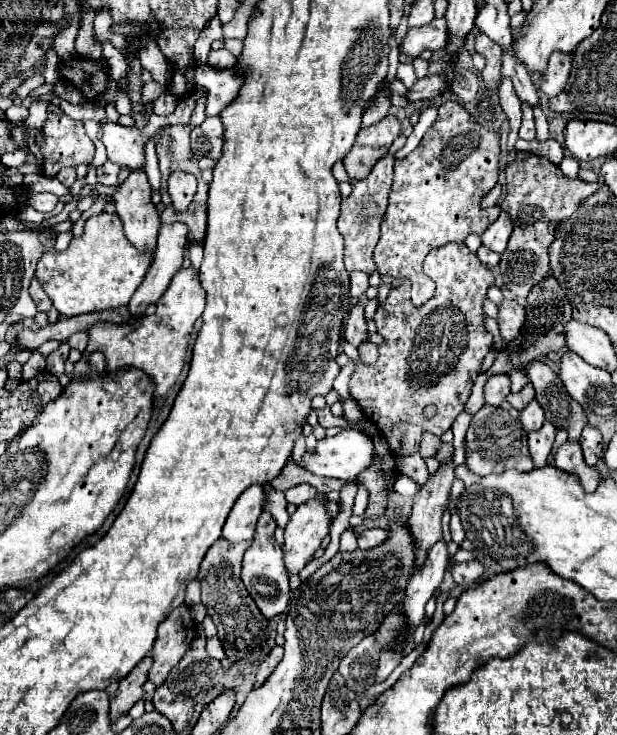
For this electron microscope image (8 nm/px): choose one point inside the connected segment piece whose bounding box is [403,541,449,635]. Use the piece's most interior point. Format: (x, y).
(424, 582)

